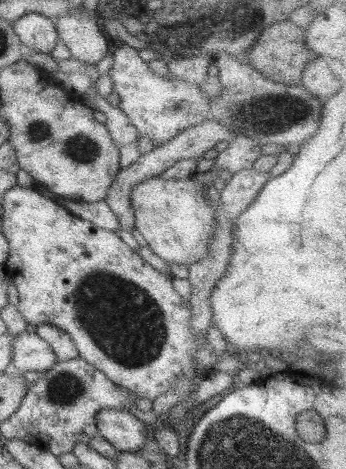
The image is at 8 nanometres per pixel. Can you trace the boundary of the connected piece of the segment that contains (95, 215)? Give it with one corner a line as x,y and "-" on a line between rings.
62,196
54,197
54,199
72,215
90,221
96,227
108,231
116,231
121,227
118,216
110,209
105,199
99,202
85,202
84,200
73,200

